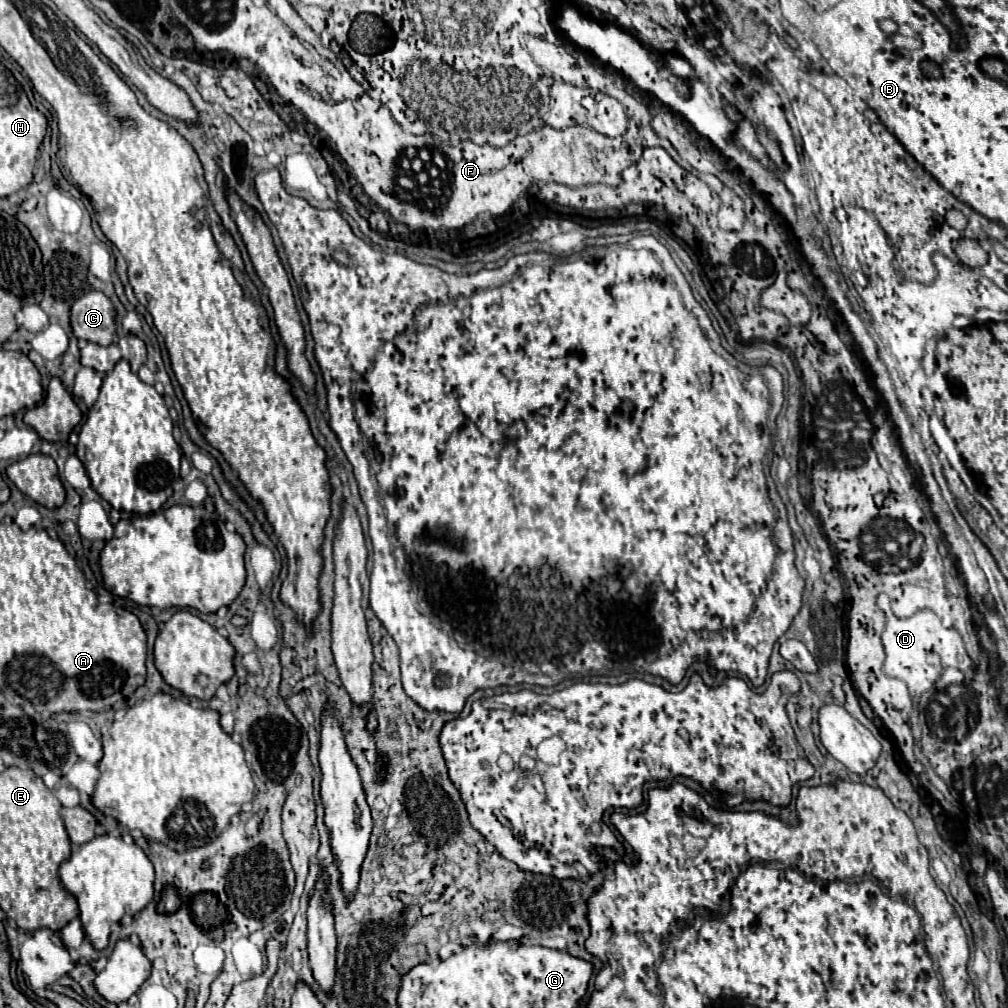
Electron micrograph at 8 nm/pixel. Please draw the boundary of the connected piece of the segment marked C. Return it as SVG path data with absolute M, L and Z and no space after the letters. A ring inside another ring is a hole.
M89 291L71 307L71 327L77 339L87 339L99 345L111 345L115 339L115 307L101 291Z

